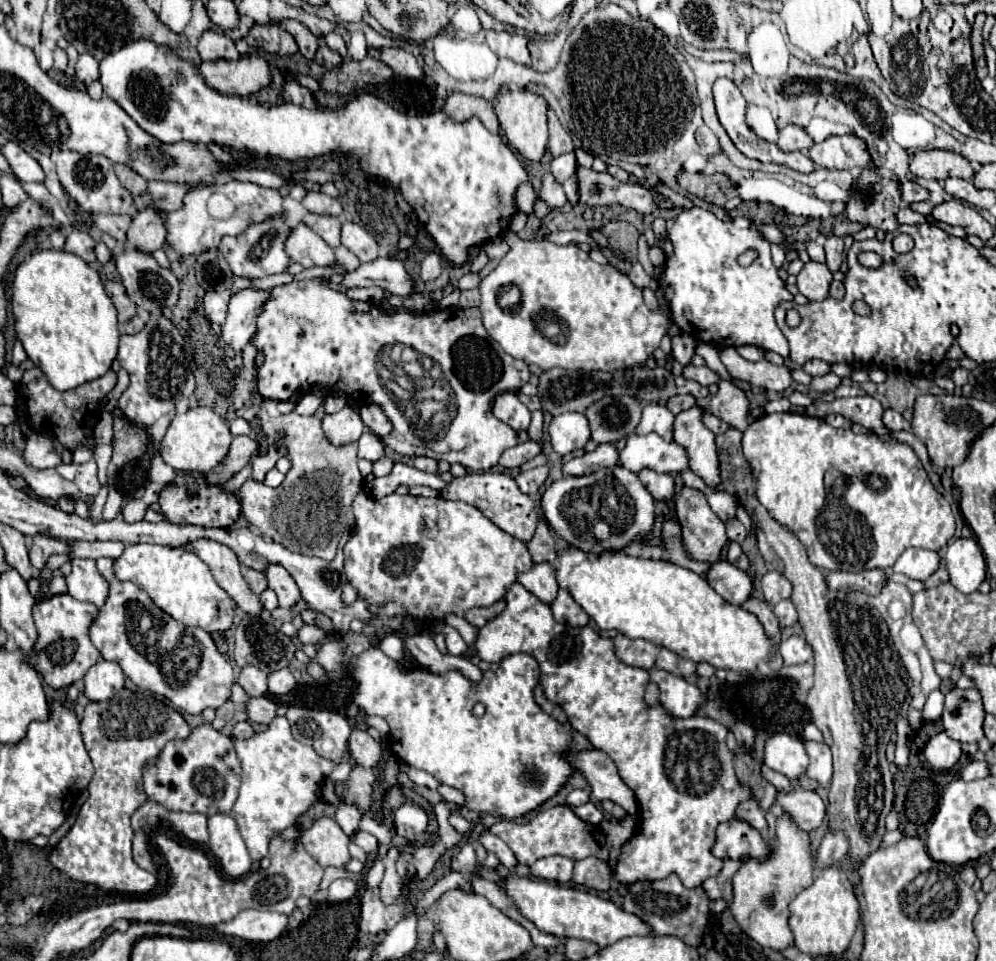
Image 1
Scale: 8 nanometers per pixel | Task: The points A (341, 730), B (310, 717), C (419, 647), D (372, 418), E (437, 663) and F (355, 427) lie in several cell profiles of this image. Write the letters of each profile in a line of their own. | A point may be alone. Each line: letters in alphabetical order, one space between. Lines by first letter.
A B
C E
D
F

